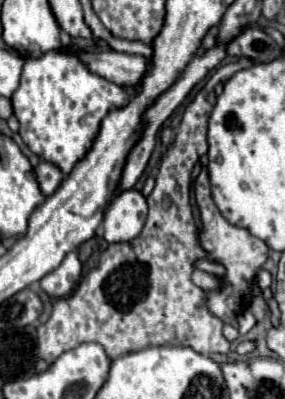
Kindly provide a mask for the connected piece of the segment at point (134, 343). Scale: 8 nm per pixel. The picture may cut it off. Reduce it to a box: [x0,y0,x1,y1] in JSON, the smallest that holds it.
[38,57,254,363]

